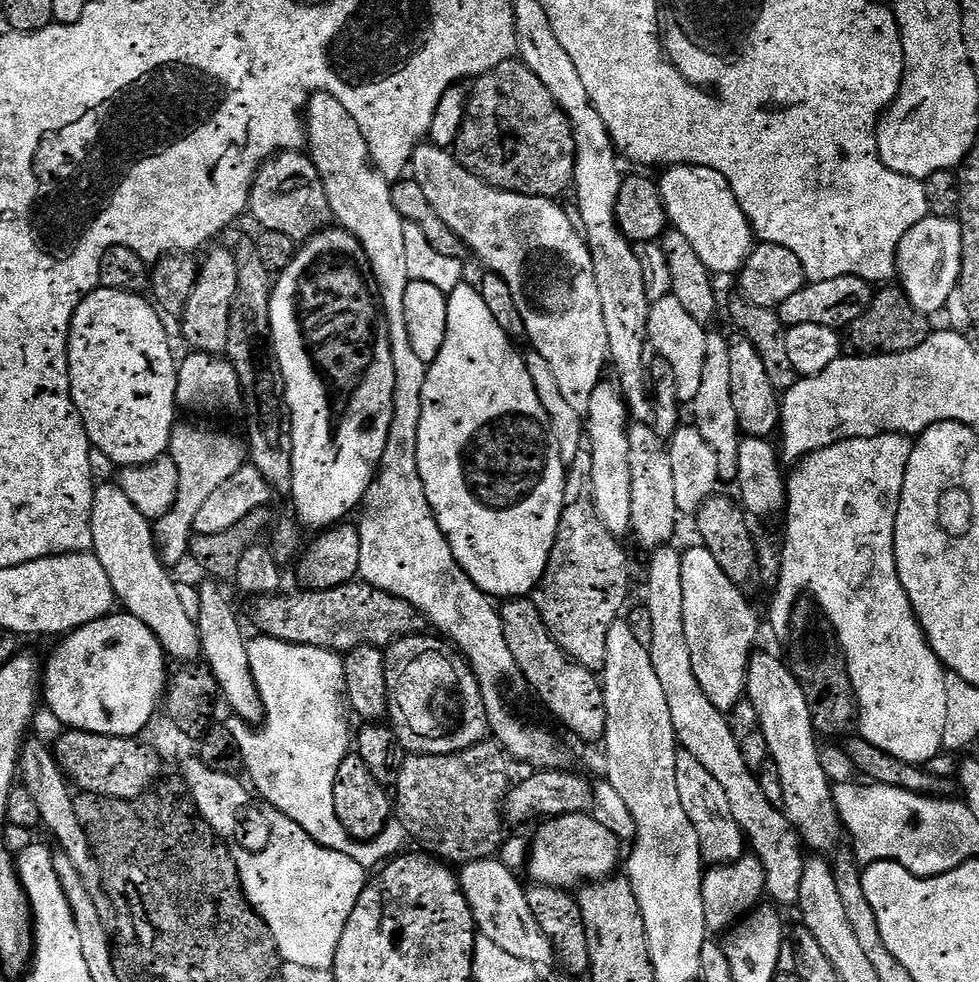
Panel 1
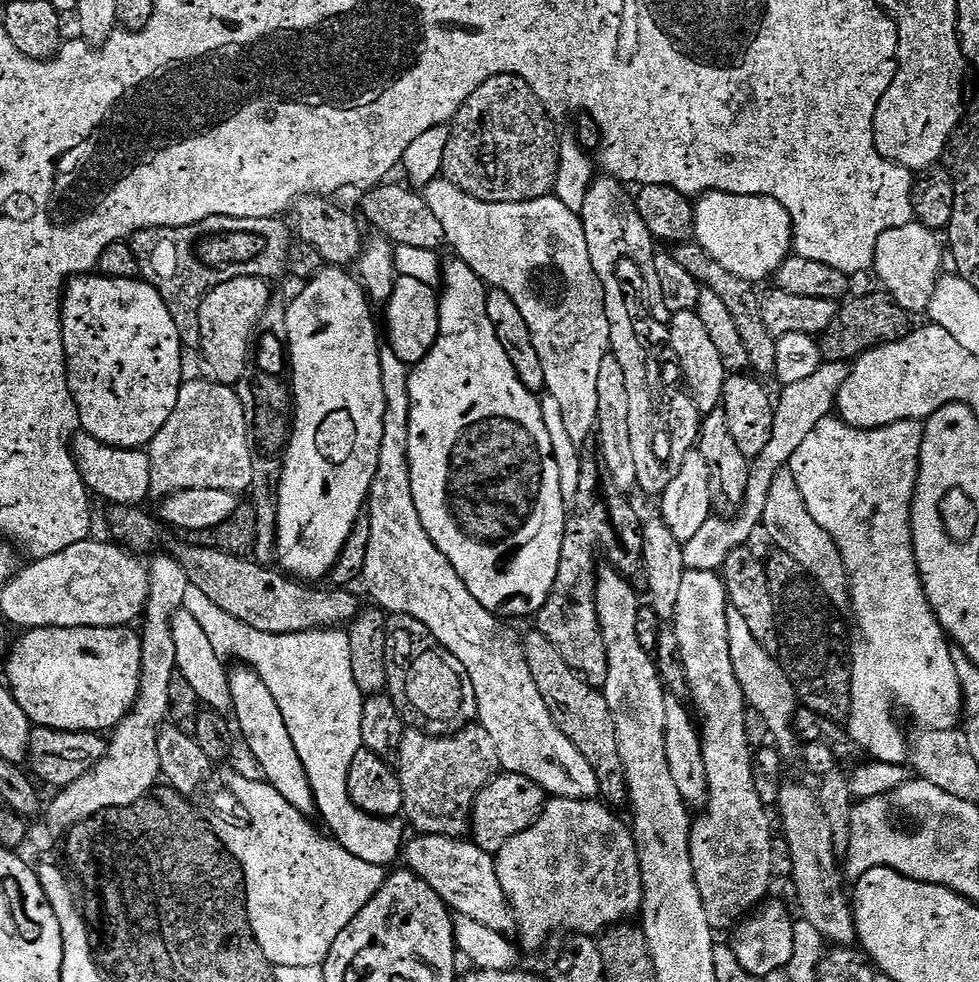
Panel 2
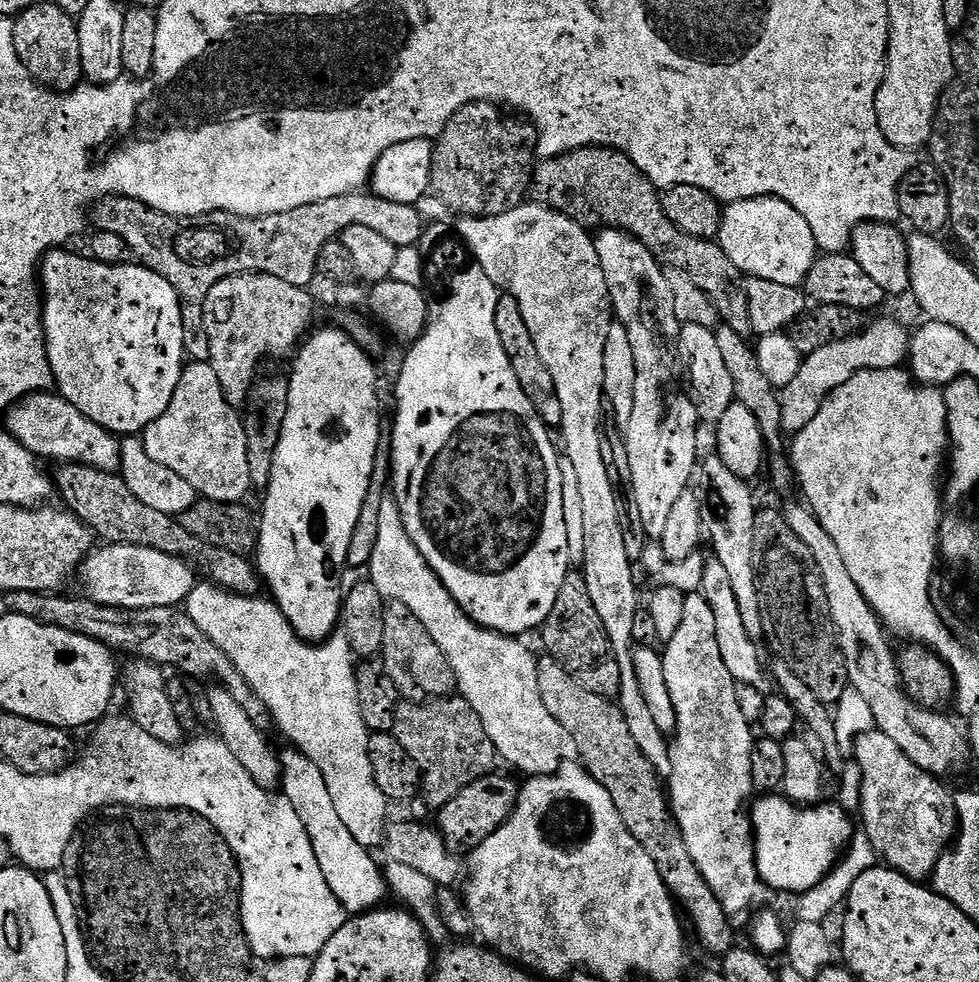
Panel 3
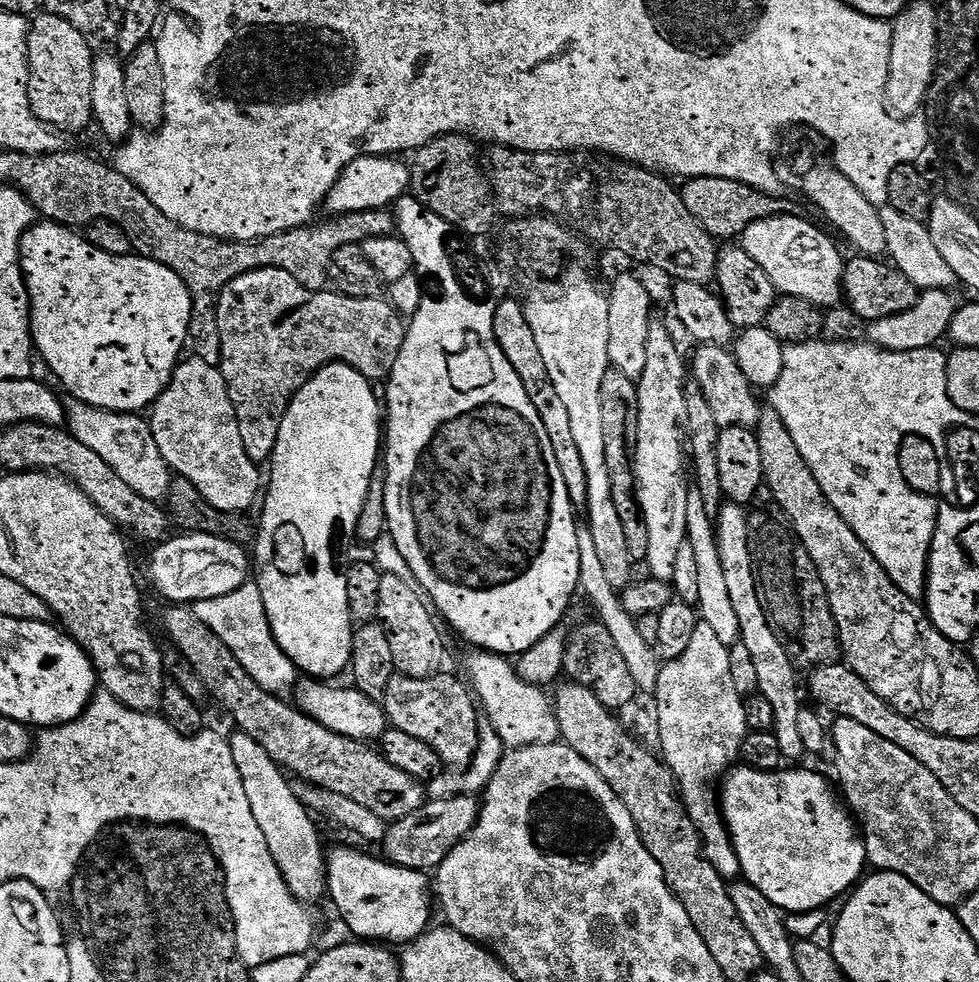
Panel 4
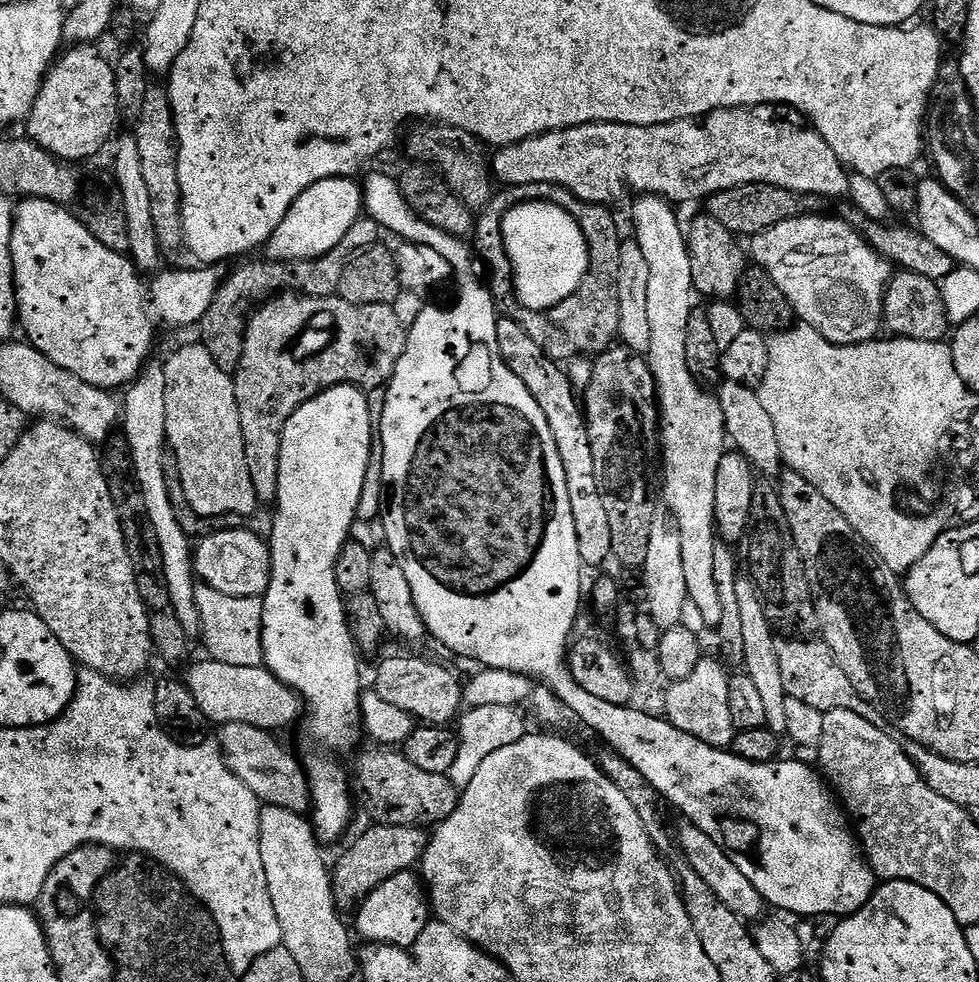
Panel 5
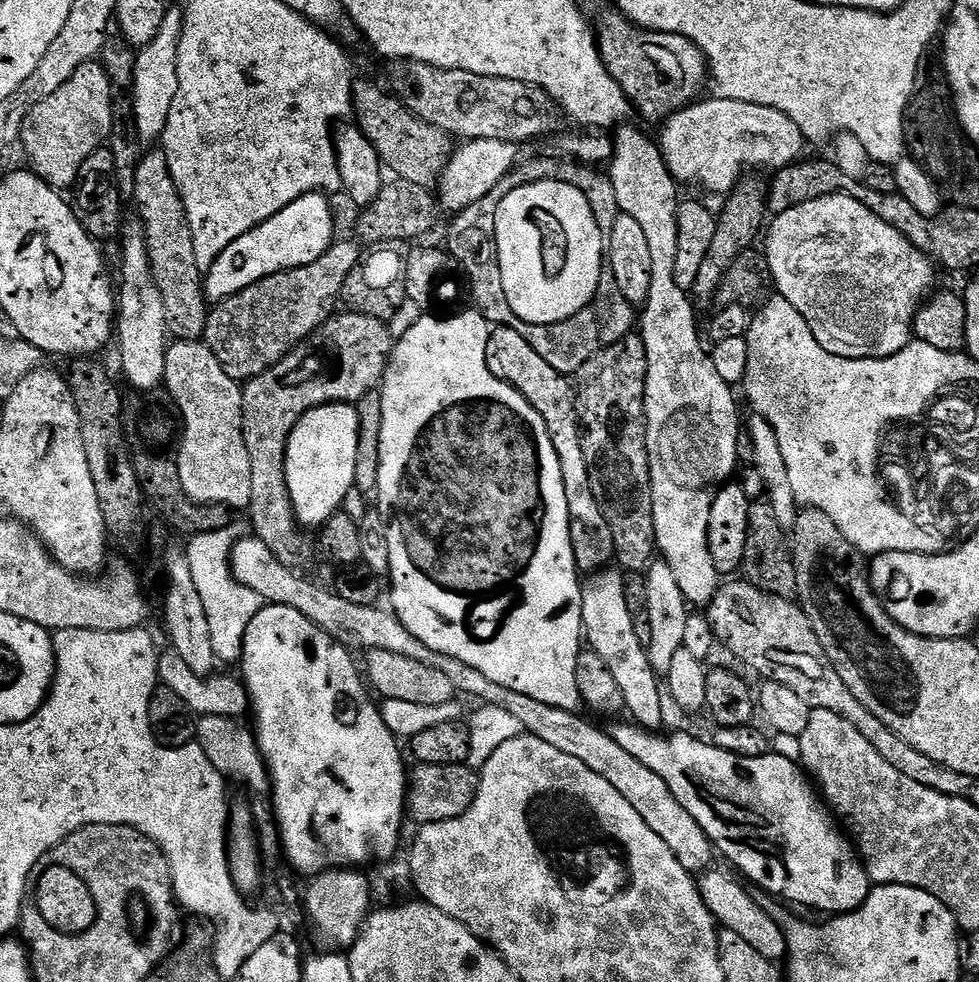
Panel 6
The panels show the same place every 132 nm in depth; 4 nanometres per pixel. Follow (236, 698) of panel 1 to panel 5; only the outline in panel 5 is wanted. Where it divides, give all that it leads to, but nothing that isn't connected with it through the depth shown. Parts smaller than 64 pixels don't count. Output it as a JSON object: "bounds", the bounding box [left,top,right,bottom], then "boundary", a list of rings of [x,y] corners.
{"bounds":[354,871,430,949],"boundary":[[[411,871],[394,874],[394,878],[390,878],[382,886],[375,888],[371,894],[360,901],[354,912],[354,917],[356,916],[354,932],[357,937],[359,937],[358,935],[361,936],[361,941],[374,944],[393,944],[396,948],[406,949],[411,949],[415,945],[417,938],[422,934],[422,930],[426,930],[426,926],[430,922],[430,901],[421,877],[412,875],[416,874]]]}

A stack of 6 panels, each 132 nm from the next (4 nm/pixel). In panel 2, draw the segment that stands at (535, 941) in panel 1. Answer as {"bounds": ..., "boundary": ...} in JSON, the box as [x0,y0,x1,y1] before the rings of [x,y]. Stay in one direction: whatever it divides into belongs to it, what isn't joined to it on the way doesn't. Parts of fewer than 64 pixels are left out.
{"bounds":[403,834,515,934],"boundary":[[[419,834],[413,837],[412,841],[409,839],[403,845],[405,846],[404,860],[408,863],[405,864],[407,871],[418,874],[424,882],[429,884],[438,894],[438,898],[442,898],[455,915],[475,918],[477,922],[482,922],[482,926],[490,926],[490,930],[498,930],[505,934],[513,931],[515,920],[512,917],[512,908],[509,907],[508,900],[505,898],[502,884],[498,882],[498,870],[493,853],[482,850],[468,838],[455,840],[449,836],[421,836]]]}

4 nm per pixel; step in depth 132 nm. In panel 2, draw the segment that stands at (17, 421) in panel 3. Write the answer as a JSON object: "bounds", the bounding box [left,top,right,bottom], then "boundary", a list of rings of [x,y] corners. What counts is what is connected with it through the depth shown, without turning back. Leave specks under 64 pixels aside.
{"bounds":[72,430,152,505],"boundary":[[[80,430],[72,437],[72,457],[93,497],[109,500],[109,505],[143,505],[152,492],[152,471],[147,451],[138,448],[115,448]]]}

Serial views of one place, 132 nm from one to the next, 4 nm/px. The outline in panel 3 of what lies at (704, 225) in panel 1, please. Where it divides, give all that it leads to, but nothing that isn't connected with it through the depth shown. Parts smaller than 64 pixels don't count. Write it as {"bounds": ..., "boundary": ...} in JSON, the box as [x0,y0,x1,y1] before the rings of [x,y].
{"bounds":[718,196,818,288],"boundary":[[[756,196],[752,200],[739,200],[727,205],[720,218],[718,243],[726,258],[730,258],[730,262],[734,262],[745,277],[766,278],[766,282],[778,282],[781,286],[800,288],[818,259],[814,230],[810,230],[806,218],[802,218],[794,206],[776,196]]]}

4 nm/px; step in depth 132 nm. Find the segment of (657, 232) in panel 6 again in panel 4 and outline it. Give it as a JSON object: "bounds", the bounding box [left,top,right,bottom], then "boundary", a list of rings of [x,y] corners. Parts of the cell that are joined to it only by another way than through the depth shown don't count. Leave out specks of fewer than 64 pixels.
{"bounds":[686,491,740,646],"boundary":[[[695,491],[688,493],[686,506],[686,526],[690,546],[694,546],[694,559],[698,565],[698,616],[706,626],[711,626],[714,634],[729,646],[740,639],[738,617],[734,614],[734,606],[730,603],[730,593],[726,590],[726,578],[722,574],[722,558],[718,558],[718,542],[716,541],[716,525],[706,514],[702,506],[702,498]]]}

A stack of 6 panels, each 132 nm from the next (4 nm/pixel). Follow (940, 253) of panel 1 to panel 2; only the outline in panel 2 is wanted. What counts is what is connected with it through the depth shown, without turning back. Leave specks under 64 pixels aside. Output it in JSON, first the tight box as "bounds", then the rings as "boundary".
{"bounds":[874,222,946,314],"boundary":[[[917,222],[906,226],[894,226],[894,230],[886,230],[878,238],[878,246],[874,254],[874,273],[881,280],[883,291],[902,306],[910,314],[927,313],[930,298],[934,294],[934,286],[939,282],[945,260],[946,248],[941,237],[935,231]]]}

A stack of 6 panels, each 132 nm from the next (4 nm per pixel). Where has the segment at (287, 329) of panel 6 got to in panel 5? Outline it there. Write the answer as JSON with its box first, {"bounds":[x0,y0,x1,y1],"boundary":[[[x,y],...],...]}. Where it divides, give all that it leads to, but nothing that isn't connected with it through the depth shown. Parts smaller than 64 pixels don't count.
{"bounds":[198,218,382,373],"boundary":[[[361,218],[354,222],[354,226],[350,226],[346,238],[342,238],[342,242],[338,242],[338,246],[334,246],[334,250],[330,250],[322,258],[317,260],[302,260],[297,262],[277,262],[267,258],[261,260],[252,260],[256,258],[248,258],[240,264],[232,273],[223,277],[218,294],[214,298],[214,302],[210,302],[210,310],[206,310],[206,314],[200,320],[198,325],[199,343],[210,354],[210,358],[214,358],[214,362],[218,362],[218,366],[222,366],[222,370],[231,373],[235,369],[236,363],[240,360],[242,354],[242,325],[245,323],[246,317],[253,311],[254,306],[282,292],[298,292],[301,296],[334,296],[338,293],[338,282],[342,278],[342,270],[346,261],[368,248],[375,248],[381,243],[382,229],[378,222]]]}

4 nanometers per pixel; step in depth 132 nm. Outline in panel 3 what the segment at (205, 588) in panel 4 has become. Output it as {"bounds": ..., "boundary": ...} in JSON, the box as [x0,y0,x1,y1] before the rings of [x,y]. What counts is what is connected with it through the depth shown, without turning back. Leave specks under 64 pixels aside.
{"bounds":[78,544,198,608],"boundary":[[[104,544],[88,553],[78,569],[87,599],[115,608],[176,608],[187,601],[198,583],[198,572],[181,556],[142,546]]]}

